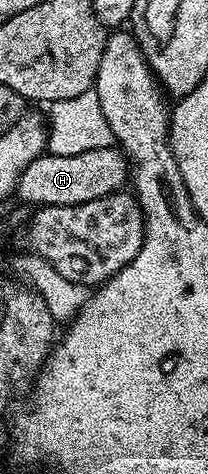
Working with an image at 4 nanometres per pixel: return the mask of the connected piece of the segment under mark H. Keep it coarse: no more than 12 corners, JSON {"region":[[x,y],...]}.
{"region":[[47,153],[21,175],[30,207],[69,207],[118,193],[127,154]]}

